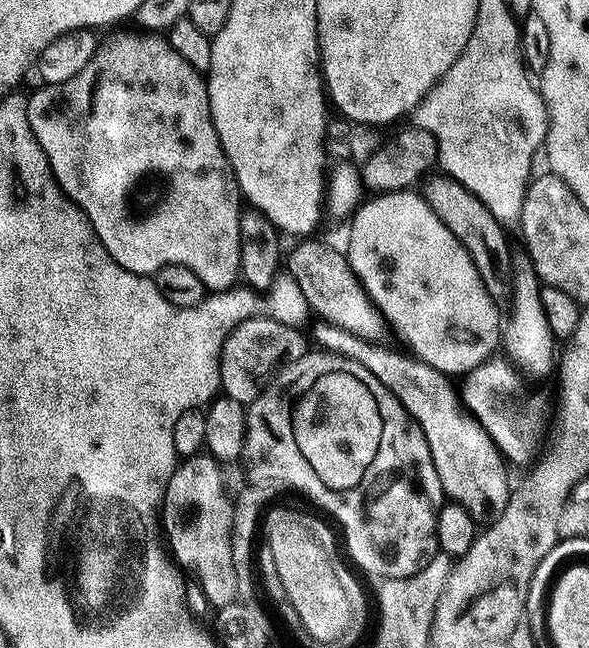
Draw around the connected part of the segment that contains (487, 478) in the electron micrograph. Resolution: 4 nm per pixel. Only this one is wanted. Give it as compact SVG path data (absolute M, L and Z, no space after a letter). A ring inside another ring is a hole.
M320 322L317 325L310 336L320 343L317 345L323 351L345 356L366 366L366 370L370 370L382 386L390 389L418 422L422 434L426 434L430 458L434 458L434 470L438 470L438 482L442 482L445 497L464 507L478 522L488 522L501 516L510 495L505 457L490 434L486 434L478 418L464 407L457 385L455 388L448 381L451 380L449 373L434 370L411 355L402 356L390 348L380 348L384 346L362 340L333 324Z

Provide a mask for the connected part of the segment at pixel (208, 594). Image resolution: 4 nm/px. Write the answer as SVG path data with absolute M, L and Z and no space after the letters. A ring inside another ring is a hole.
M197 454L195 456L189 456L183 462L177 463L175 471L172 472L171 479L168 480L168 489L164 492L164 504L167 505L167 507L184 508L185 514L192 519L192 525L190 525L189 528L186 529L185 532L182 533L176 540L176 552L174 548L175 559L177 561L186 559L188 556L188 548L192 548L192 564L194 567L196 567L197 576L195 576L195 579L198 581L201 590L204 592L207 603L211 605L213 609L221 608L222 606L230 606L239 597L237 575L234 574L234 563L233 559L231 558L231 540L228 537L231 528L232 500L230 499L229 493L224 493L224 480L222 477L220 477L219 467L221 468L221 465L217 463L217 461L213 459L211 455Z

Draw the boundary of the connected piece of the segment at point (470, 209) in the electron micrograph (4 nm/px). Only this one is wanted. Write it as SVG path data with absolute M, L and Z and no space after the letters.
M447 174L434 175L429 175L423 181L425 182L424 188L422 187L424 201L430 206L430 210L434 210L434 214L438 214L438 218L442 218L446 230L450 230L450 234L454 234L454 238L462 242L488 293L493 298L507 297L512 291L511 275L514 266L512 257L510 258L508 254L505 225L501 224L498 218L494 218L494 214L490 214L490 210L486 210L482 201L474 194L470 194L466 186L462 186L462 182L458 182L453 176Z

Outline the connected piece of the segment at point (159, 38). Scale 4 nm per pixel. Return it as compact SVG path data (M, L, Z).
M149 30L138 32L116 32L99 41L96 53L70 78L61 84L44 84L36 93L28 96L28 121L30 130L34 130L34 138L38 146L46 154L50 162L50 170L62 191L88 215L88 221L94 226L94 234L106 246L110 258L118 262L126 270L139 276L151 277L162 266L181 264L186 270L194 270L198 278L202 278L205 289L209 293L227 292L241 279L240 275L240 214L242 197L236 184L236 176L232 173L230 162L222 150L222 142L218 138L218 130L214 130L214 122L210 114L207 79L163 35Z

